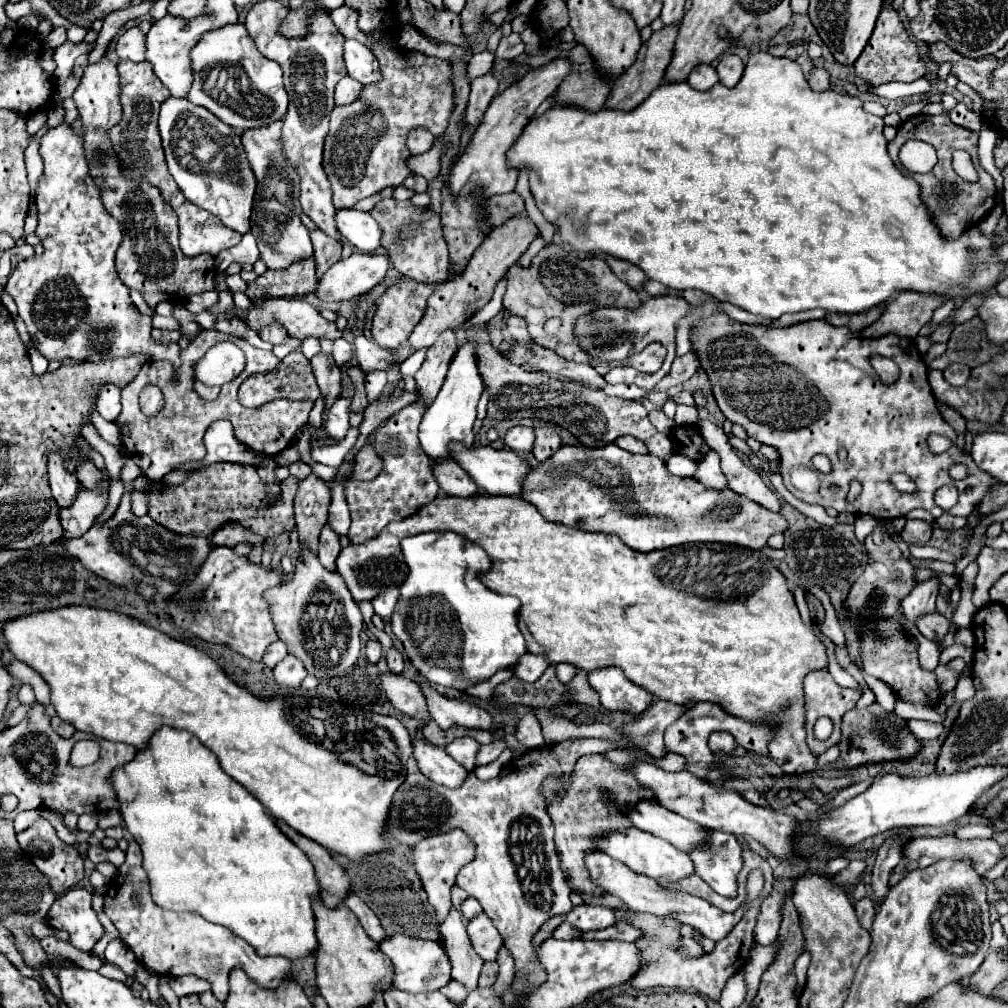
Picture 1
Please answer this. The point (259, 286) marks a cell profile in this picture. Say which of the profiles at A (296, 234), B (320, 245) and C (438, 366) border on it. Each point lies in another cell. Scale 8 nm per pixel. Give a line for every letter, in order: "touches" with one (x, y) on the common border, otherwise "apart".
A: touches (290, 265)
B: touches (315, 267)
C: apart

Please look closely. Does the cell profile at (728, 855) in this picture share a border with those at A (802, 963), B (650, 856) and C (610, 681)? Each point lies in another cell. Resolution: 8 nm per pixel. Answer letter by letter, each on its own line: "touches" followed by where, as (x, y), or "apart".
A: apart
B: touches (692, 862)
C: apart

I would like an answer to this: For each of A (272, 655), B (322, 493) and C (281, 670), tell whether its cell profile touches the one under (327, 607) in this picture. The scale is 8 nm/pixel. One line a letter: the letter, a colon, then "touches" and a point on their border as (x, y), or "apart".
A: touches (284, 643)
B: touches (309, 550)
C: touches (300, 660)

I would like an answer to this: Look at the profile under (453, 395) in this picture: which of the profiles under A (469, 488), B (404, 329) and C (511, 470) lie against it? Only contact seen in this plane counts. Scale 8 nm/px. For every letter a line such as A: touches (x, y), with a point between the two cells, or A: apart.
A: touches (442, 460)
B: apart
C: touches (459, 443)

